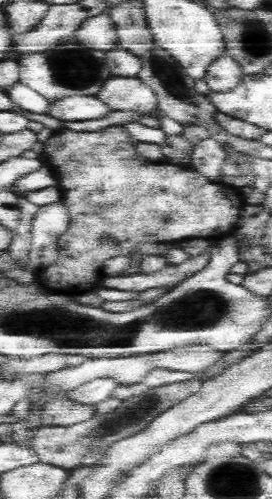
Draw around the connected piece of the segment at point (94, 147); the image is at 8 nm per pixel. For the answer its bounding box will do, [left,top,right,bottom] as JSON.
[37,126,245,292]

